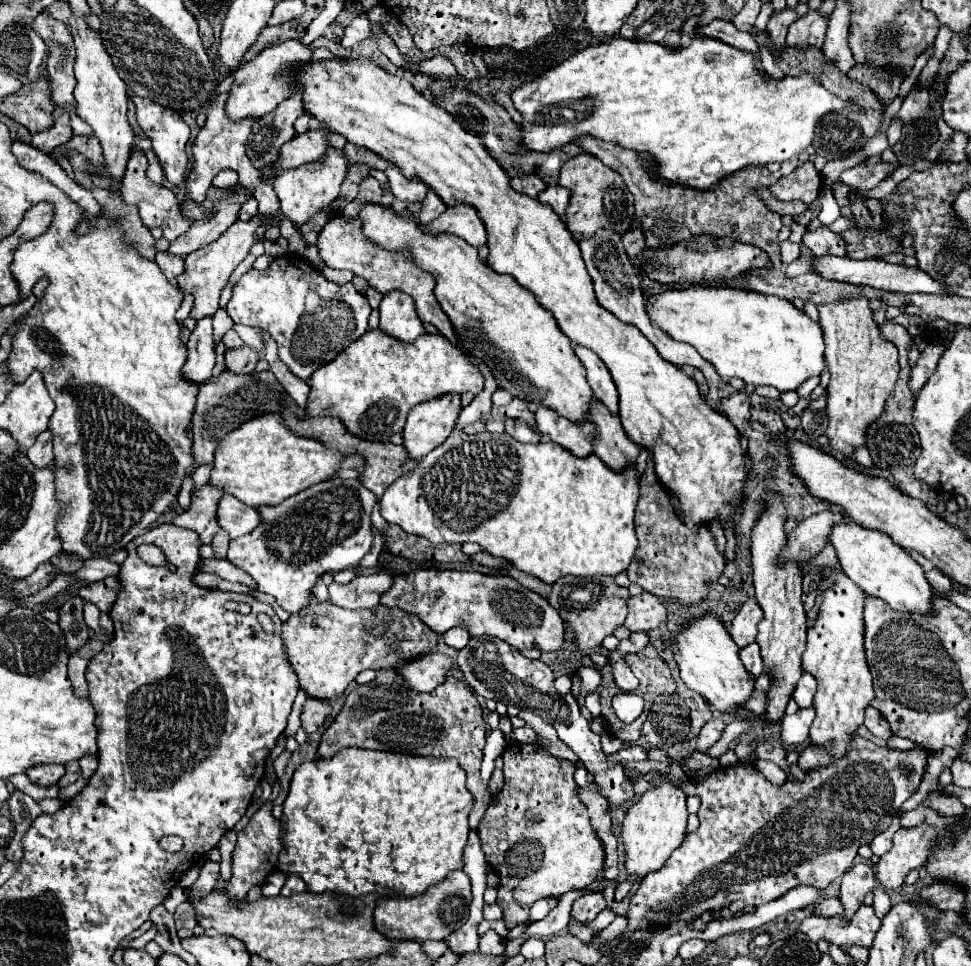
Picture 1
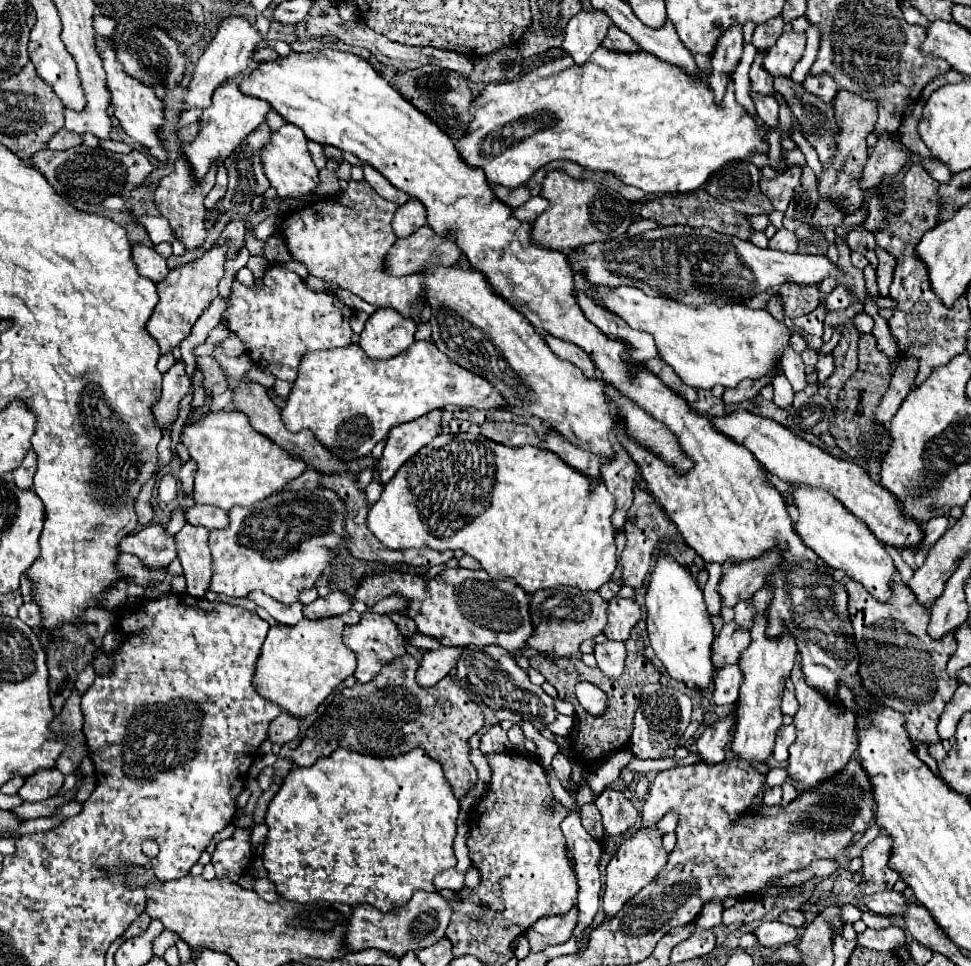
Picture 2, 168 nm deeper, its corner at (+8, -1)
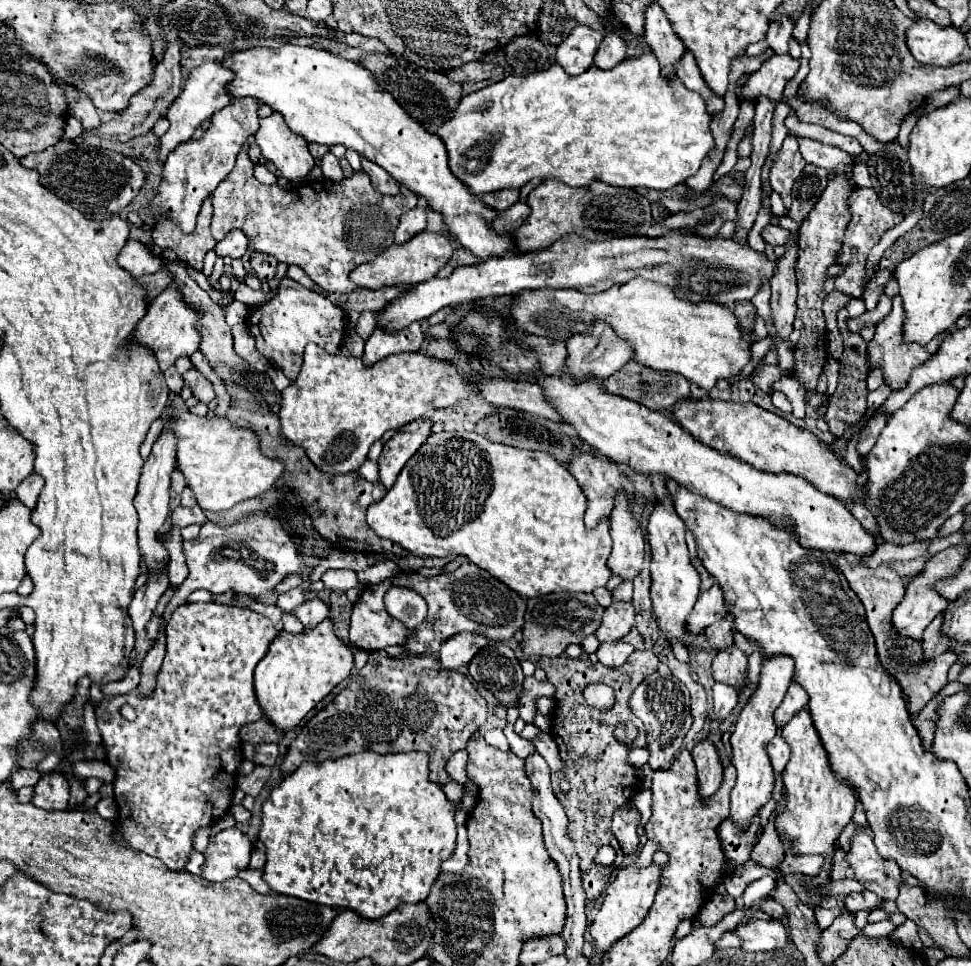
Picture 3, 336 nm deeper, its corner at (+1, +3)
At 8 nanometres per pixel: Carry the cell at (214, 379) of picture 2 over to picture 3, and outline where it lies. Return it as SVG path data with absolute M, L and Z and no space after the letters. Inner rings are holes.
M188 369L182 375L184 383L192 389L192 395L200 401L200 403L210 403L214 399L214 385L198 371L198 369Z

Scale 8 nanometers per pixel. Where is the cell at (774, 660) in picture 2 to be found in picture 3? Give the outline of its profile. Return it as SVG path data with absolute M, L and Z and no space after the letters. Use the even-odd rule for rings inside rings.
M772 657L772 661L762 661L760 685L754 691L754 695L748 699L746 707L742 709L742 713L736 721L736 729L730 735L732 765L736 767L738 777L736 777L732 795L730 795L728 819L740 829L748 829L752 823L752 817L758 813L758 809L764 807L772 797L774 773L772 773L772 765L766 755L766 747L772 741L772 737L776 735L776 725L774 725L772 715L774 715L776 707L782 703L790 681L792 681L792 659L790 657Z

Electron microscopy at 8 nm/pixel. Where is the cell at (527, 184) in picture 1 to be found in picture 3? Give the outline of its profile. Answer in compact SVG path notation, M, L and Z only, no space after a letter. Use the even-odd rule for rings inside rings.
M504 189L500 193L488 193L484 197L480 197L484 205L488 205L490 209L496 211L504 211L508 207L512 207L518 201L518 191L516 189Z

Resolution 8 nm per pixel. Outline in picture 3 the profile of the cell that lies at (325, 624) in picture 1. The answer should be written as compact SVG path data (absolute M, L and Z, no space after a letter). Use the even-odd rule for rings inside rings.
M326 619L302 635L282 631L276 641L272 641L266 657L256 665L254 693L266 719L278 731L286 733L292 731L340 681L344 681L352 667L352 651L334 635L334 625Z

